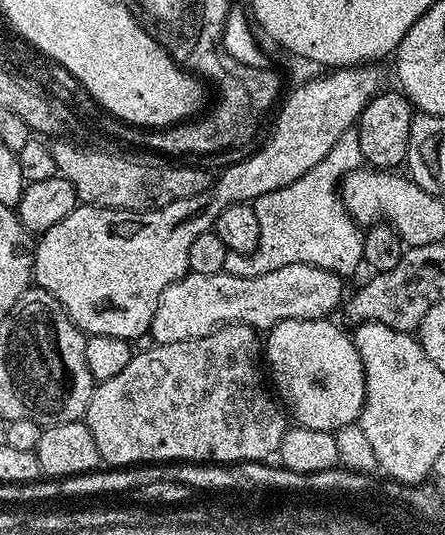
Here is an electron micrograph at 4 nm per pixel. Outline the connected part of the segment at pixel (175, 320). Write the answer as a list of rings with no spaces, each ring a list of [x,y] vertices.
[[[288,264],[251,278],[225,272],[214,275],[188,272],[164,288],[148,334],[163,346],[208,336],[222,326],[237,324],[269,332],[280,321],[325,319],[333,315],[342,298],[342,282],[339,275],[312,264]]]

